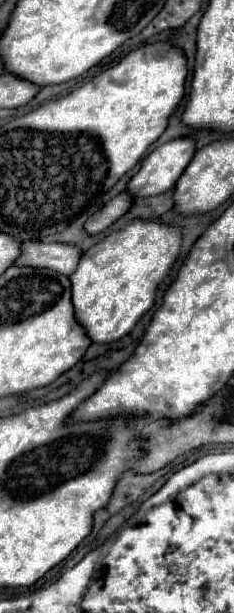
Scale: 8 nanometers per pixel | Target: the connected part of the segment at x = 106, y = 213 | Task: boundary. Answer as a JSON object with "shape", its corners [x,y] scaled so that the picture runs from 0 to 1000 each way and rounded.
{"shape":[[[551,312],[509,315],[432,344],[415,344],[406,351],[389,351],[389,357],[372,357],[363,374],[380,380],[432,380],[432,377],[449,377],[466,367],[483,367],[509,354],[526,354],[551,344],[551,338],[568,334],[568,328],[577,328],[577,321]]]}

